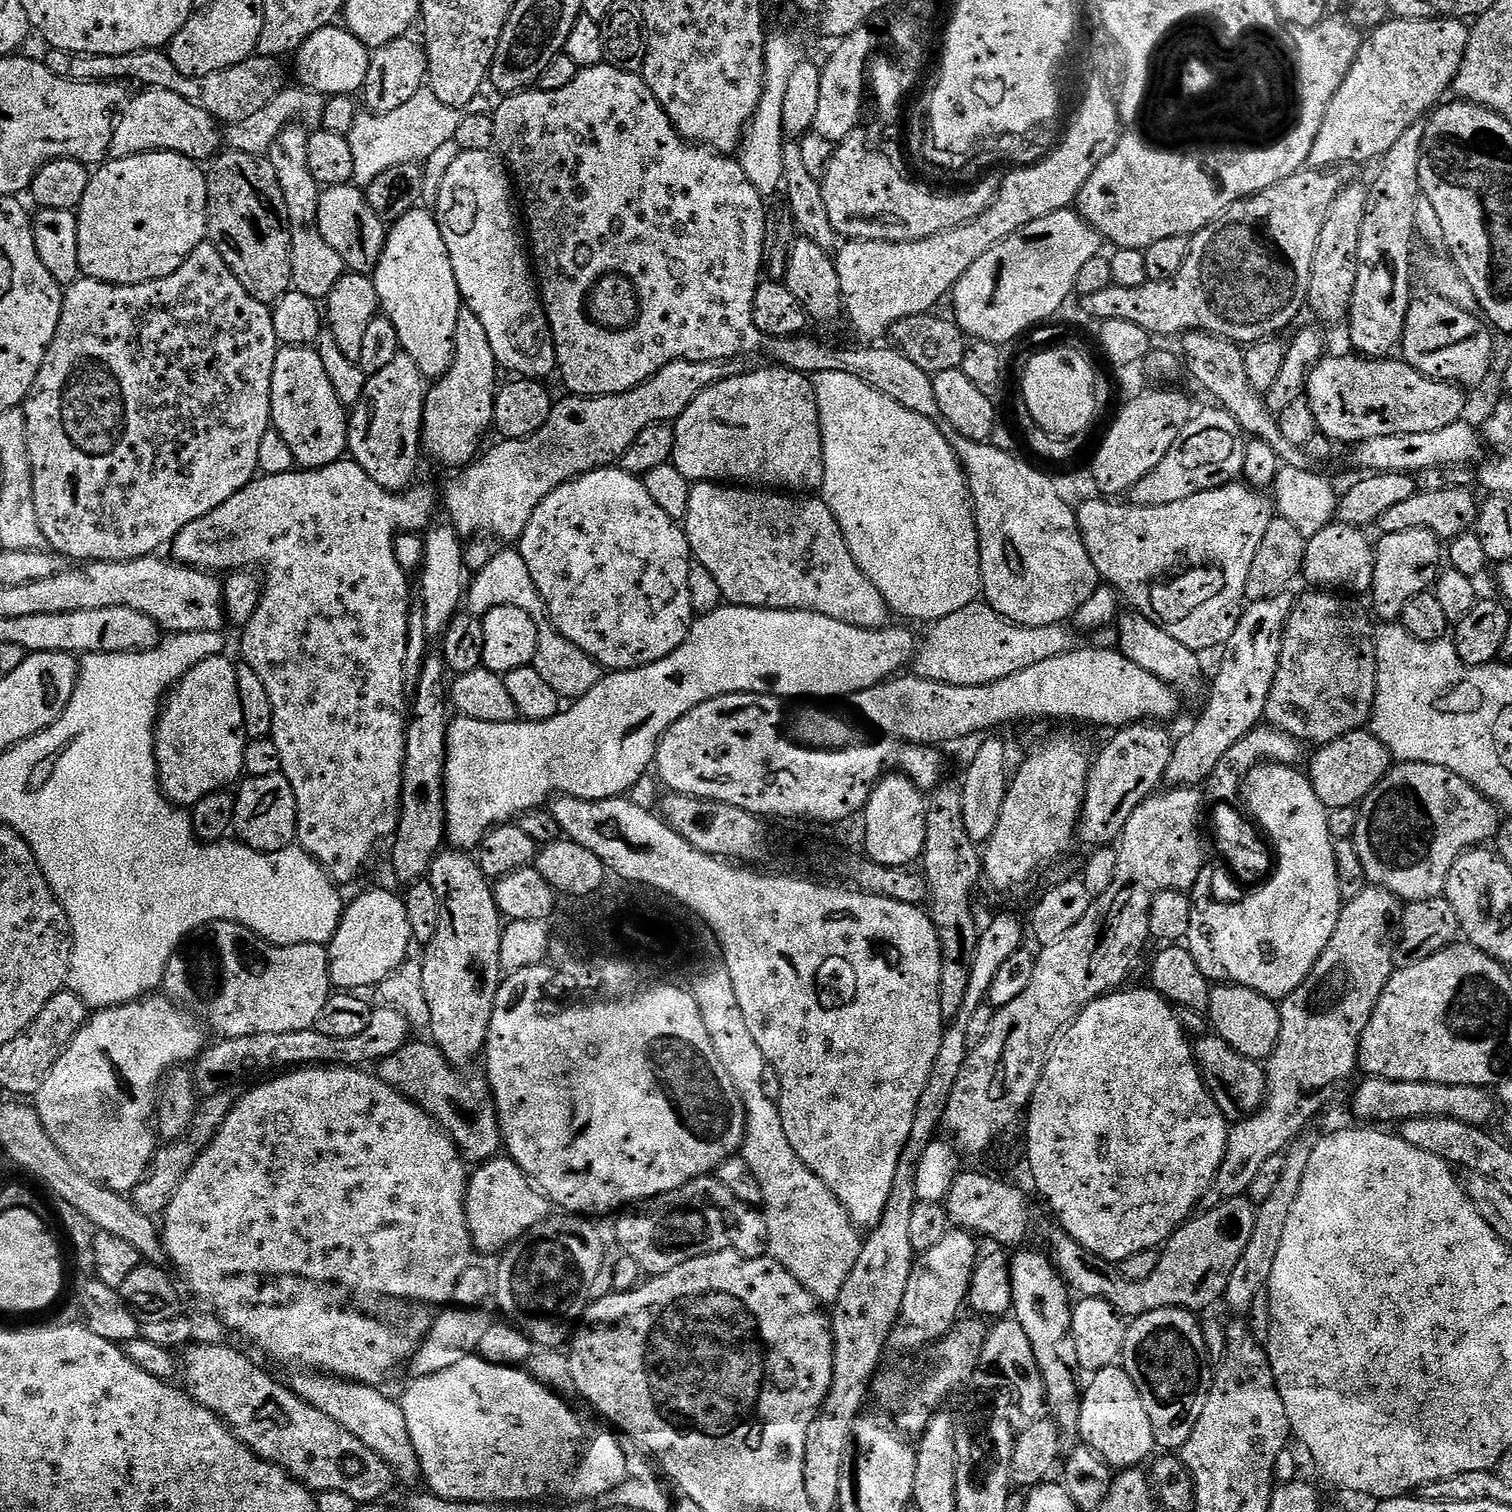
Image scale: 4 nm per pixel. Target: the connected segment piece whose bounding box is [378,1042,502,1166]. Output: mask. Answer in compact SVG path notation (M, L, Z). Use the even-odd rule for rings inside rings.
M409 1042L394 1054L385 1056L378 1064L378 1075L396 1092L401 1092L426 1115L431 1116L446 1135L460 1149L461 1156L469 1165L479 1166L491 1160L501 1151L500 1117L496 1114L496 1099L487 1079L480 1076L463 1076L447 1060L435 1043Z

